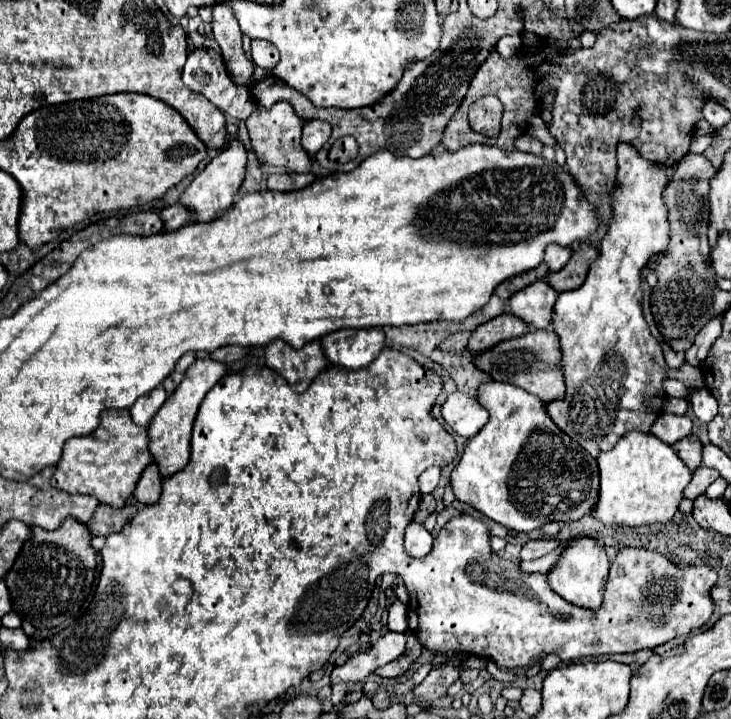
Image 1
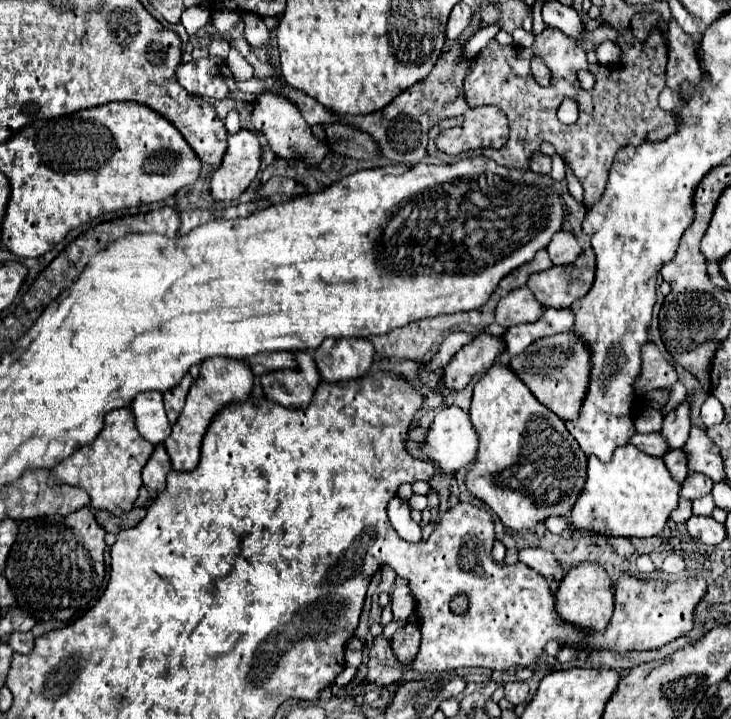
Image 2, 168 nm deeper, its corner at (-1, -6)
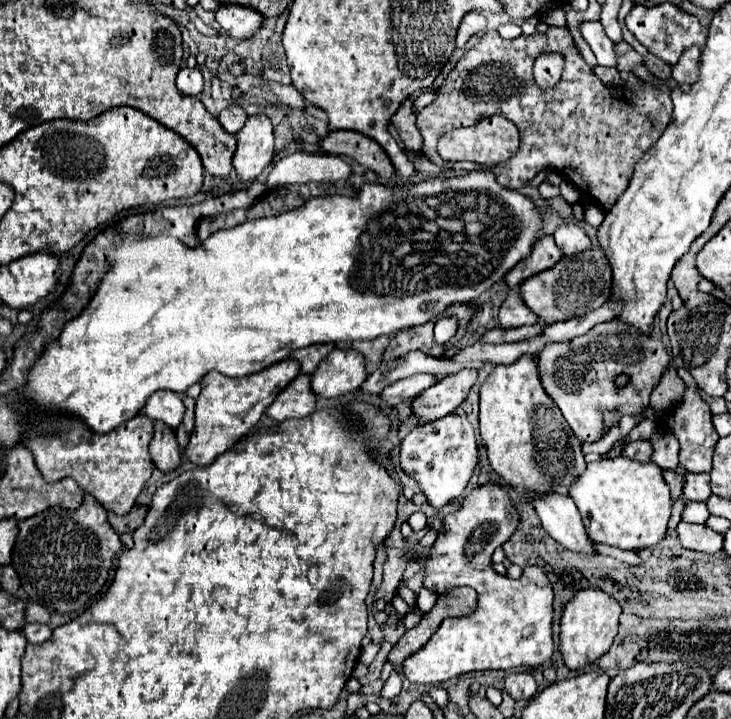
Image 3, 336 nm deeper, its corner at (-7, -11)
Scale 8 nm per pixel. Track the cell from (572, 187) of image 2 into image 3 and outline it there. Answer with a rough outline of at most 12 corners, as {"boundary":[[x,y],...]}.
{"boundary":[[591,202],[584,208],[589,225],[597,228],[605,214],[602,207]]}

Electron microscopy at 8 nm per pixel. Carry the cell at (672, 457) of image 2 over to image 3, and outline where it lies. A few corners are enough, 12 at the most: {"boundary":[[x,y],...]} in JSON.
{"boundary":[[665,470],[663,478],[671,488],[671,500],[683,498],[683,474]]}

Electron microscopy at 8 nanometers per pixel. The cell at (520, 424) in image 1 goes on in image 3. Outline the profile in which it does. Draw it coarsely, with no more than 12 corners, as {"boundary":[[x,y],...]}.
{"boundary":[[537,356],[495,366],[479,430],[503,484],[567,494],[581,442]]}

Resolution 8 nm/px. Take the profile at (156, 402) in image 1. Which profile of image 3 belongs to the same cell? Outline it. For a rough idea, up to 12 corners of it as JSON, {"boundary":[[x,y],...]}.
{"boundary":[[155,392],[143,412],[177,428],[185,406],[177,392]]}

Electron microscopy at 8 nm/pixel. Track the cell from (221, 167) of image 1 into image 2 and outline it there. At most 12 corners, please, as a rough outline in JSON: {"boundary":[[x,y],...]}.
{"boundary":[[255,131],[229,135],[211,173],[213,201],[237,199],[259,171]]}

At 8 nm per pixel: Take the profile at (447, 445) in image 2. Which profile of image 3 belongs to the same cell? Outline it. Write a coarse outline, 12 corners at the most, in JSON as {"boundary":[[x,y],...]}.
{"boundary":[[457,414],[401,440],[401,472],[435,510],[463,494],[479,450]]}

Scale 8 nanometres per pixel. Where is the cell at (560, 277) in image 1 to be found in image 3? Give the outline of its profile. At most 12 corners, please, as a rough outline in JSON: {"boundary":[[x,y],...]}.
{"boundary":[[599,248],[563,256],[523,284],[547,324],[585,316],[611,296]]}

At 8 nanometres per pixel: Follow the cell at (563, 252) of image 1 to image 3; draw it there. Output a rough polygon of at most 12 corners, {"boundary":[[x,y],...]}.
{"boundary":[[563,224],[553,236],[565,256],[591,248],[577,224]]}

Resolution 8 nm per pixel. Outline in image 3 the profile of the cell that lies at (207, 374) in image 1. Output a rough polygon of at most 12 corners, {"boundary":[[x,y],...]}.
{"boundary":[[291,358],[199,380],[189,460],[209,466],[299,374]]}

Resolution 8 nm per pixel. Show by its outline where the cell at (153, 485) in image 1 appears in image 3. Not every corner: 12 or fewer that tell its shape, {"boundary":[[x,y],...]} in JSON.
{"boundary":[[155,422],[153,464],[171,472],[181,464],[173,428]]}

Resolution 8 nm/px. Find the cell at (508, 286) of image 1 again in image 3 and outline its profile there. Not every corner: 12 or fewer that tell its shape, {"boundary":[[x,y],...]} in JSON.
{"boundary":[[553,236],[535,242],[531,256],[521,260],[505,280],[515,288],[533,274],[561,260]]}

